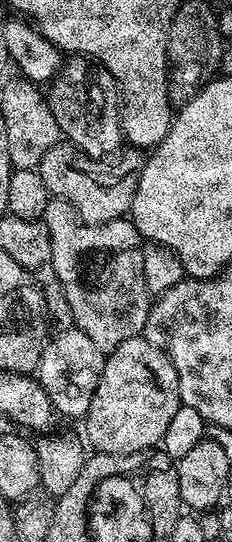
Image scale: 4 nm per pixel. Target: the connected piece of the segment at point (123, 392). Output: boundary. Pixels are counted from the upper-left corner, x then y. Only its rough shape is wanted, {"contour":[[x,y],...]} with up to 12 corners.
{"contour":[[142,337],[104,358],[85,416],[105,455],[162,444],[173,361]]}

